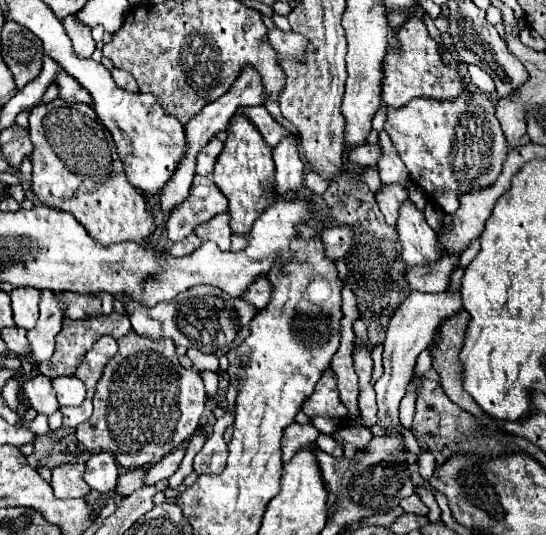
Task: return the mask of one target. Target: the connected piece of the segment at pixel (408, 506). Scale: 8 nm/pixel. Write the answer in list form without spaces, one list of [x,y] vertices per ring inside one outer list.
[[[411,495],[411,497],[401,499],[401,507],[405,513],[415,513],[415,515],[427,515],[429,513],[429,509],[423,505],[419,495]]]

